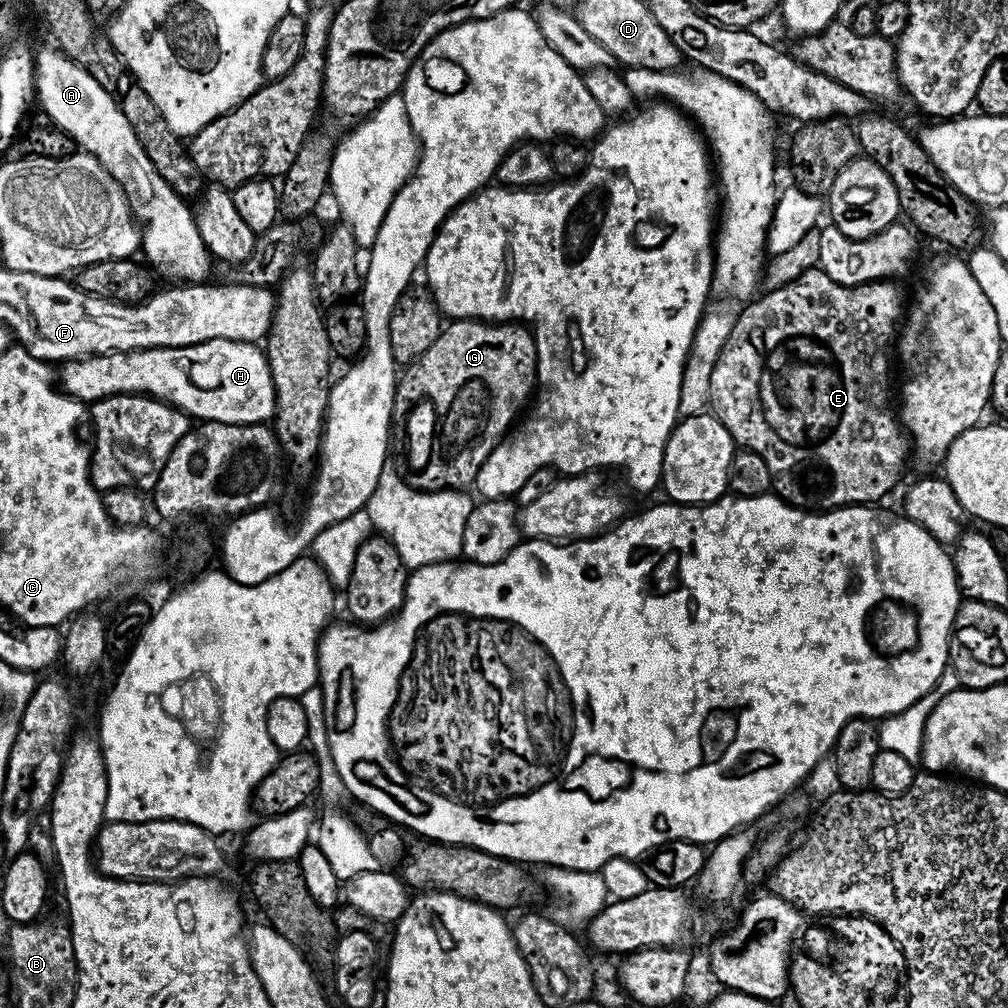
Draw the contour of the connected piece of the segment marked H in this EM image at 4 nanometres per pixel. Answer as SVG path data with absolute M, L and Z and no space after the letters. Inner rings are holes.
M211 340L205 344L197 344L190 348L179 349L178 356L181 356L188 365L181 370L180 376L66 376L60 381L63 391L72 395L82 402L95 402L104 396L125 395L125 394L147 394L155 396L167 403L174 403L175 407L179 408L181 412L187 412L189 417L195 418L200 422L211 422L214 424L263 424L273 419L276 410L276 388L272 385L272 371L268 369L268 358L263 351L260 352L255 343L246 340Z

